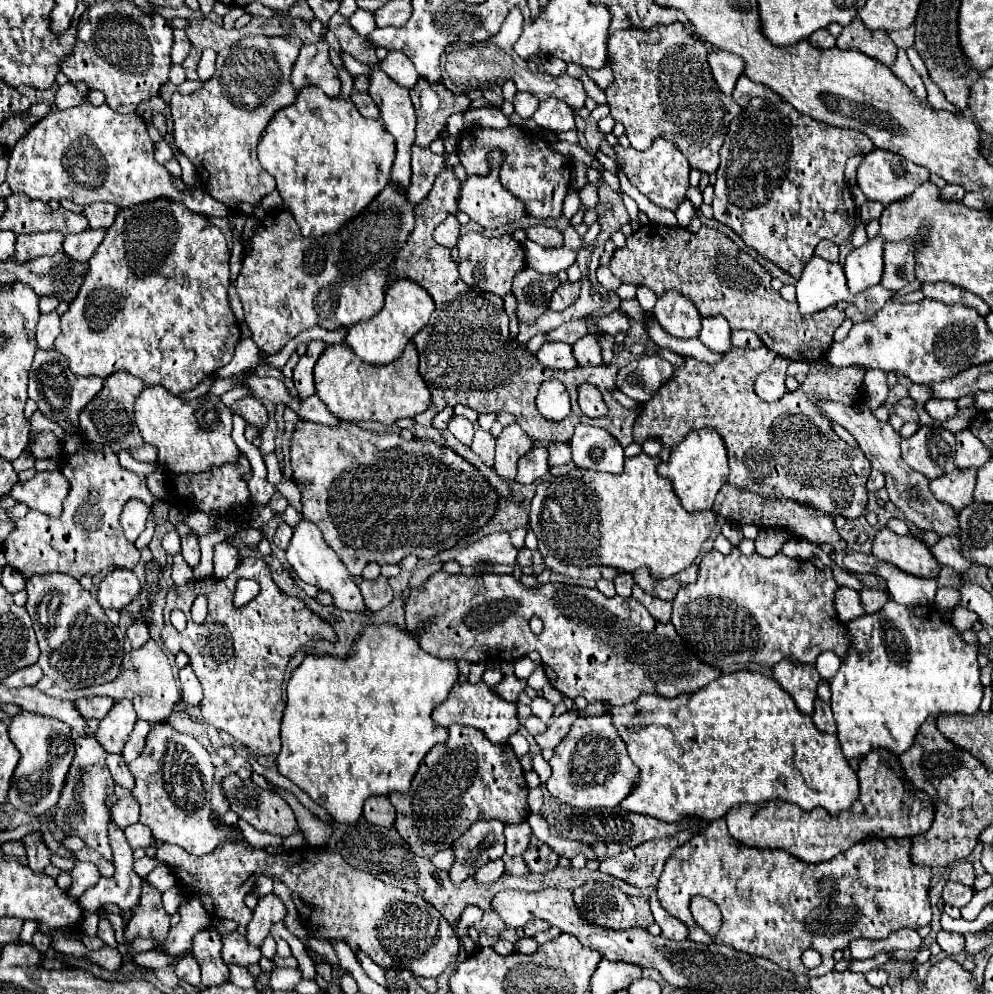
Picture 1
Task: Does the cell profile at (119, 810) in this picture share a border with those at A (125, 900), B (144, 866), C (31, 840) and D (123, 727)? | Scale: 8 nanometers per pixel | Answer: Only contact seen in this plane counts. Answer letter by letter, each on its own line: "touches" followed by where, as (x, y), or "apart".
A: touches (116, 826)
B: apart
C: apart
D: apart

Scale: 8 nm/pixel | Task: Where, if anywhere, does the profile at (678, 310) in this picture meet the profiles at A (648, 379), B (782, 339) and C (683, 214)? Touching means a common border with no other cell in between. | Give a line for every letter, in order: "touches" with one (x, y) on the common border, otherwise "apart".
A: apart
B: touches (684, 297)
C: apart

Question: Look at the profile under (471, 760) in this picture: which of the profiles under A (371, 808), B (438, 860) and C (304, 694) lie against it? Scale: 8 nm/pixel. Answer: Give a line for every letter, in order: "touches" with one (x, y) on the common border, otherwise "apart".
A: touches (393, 808)
B: touches (438, 851)
C: touches (420, 764)

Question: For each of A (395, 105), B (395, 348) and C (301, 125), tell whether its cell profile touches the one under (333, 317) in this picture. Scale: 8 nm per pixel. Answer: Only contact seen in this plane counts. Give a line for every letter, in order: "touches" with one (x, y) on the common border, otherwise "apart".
A: touches (398, 187)
B: touches (373, 315)
C: touches (338, 228)

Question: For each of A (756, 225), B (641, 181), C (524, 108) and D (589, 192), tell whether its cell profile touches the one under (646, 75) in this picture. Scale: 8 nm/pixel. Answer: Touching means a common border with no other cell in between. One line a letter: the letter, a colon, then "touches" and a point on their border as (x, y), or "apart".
A: touches (724, 139)
B: touches (668, 141)
C: apart
D: apart

